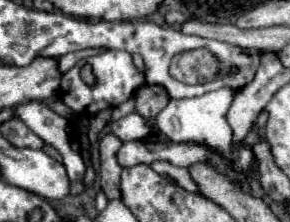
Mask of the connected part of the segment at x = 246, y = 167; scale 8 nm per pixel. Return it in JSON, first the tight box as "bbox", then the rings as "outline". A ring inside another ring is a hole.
{"bbox":[157,88,253,173],"outline":[[[219,88],[215,92],[207,92],[199,98],[187,98],[187,100],[169,100],[167,108],[159,112],[157,116],[157,128],[171,140],[171,142],[205,142],[209,146],[215,148],[215,152],[221,156],[228,158],[238,164],[240,171],[250,173],[251,171],[251,156],[253,152],[249,148],[235,144],[232,140],[231,126],[225,120],[225,114],[233,102],[235,90],[233,88]],[[235,148],[235,157],[232,159],[225,153],[221,153],[222,149]]]}

